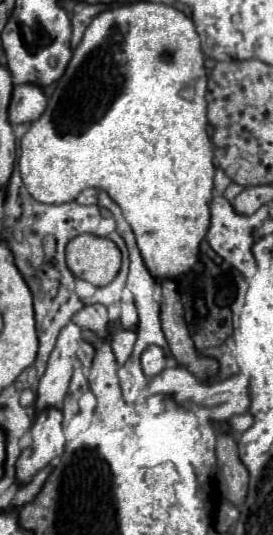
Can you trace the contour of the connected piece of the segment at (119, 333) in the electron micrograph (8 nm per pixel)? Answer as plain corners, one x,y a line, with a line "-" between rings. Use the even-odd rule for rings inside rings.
123,327
113,329
111,349
115,353
117,365
123,365
129,359
131,351
133,351
133,345
135,345
135,339
137,339
137,331
133,331
133,329
123,329

